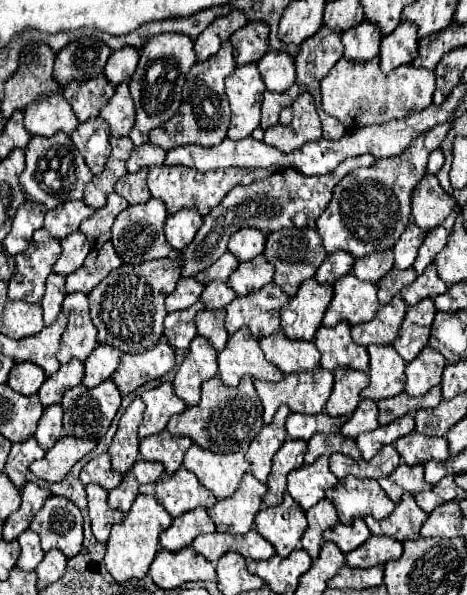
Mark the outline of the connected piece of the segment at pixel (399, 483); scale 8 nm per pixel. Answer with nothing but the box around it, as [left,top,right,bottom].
[378,463,432,503]

